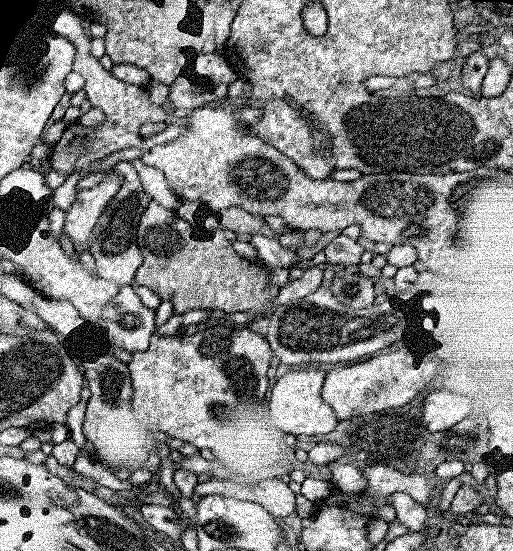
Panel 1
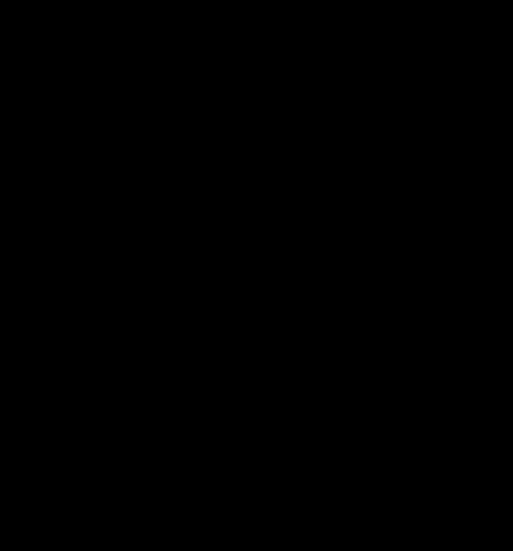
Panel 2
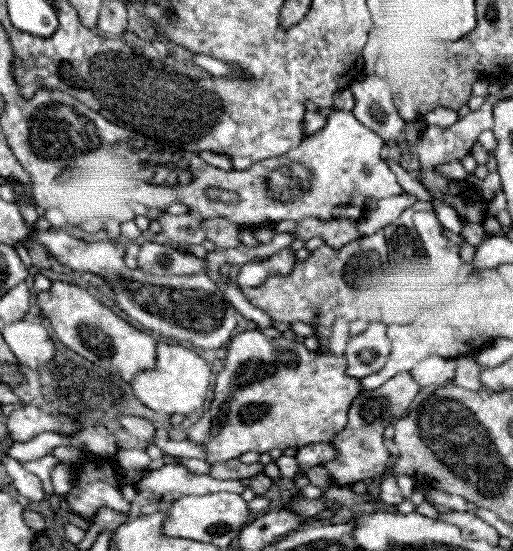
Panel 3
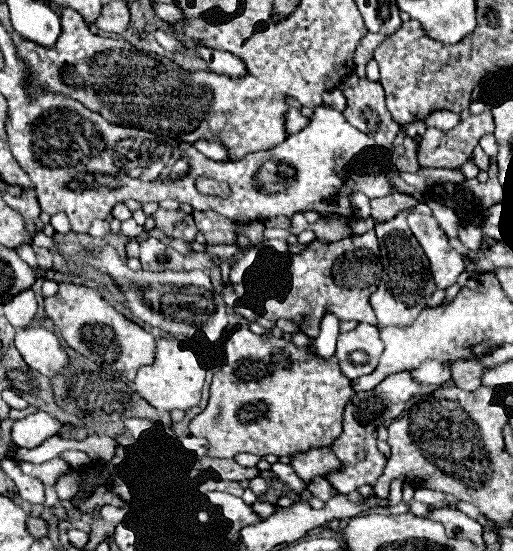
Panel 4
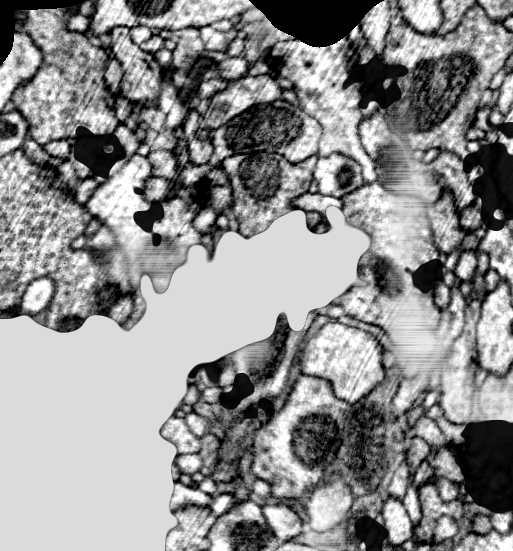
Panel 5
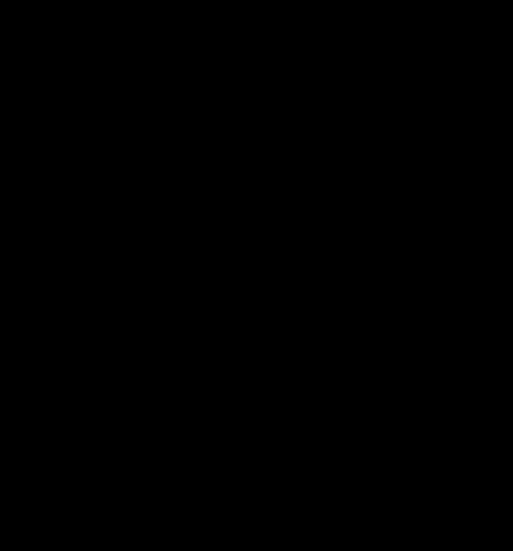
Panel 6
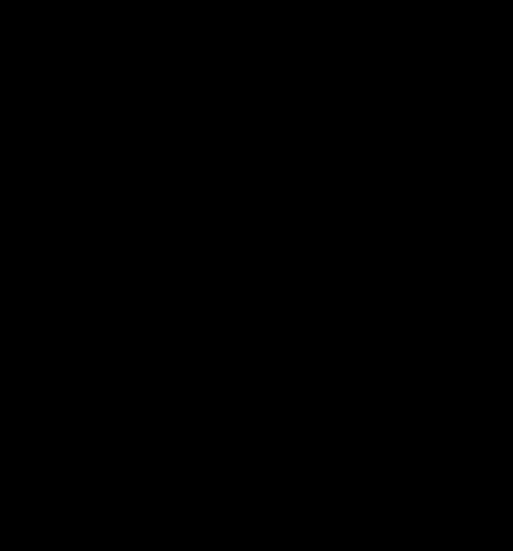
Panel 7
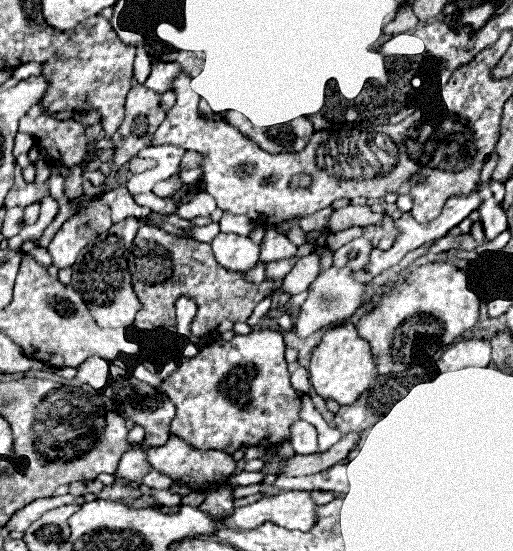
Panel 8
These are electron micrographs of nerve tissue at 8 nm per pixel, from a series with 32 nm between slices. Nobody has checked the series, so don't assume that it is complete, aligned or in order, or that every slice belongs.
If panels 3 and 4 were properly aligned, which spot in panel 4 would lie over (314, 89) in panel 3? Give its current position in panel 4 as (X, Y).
(301, 90)

